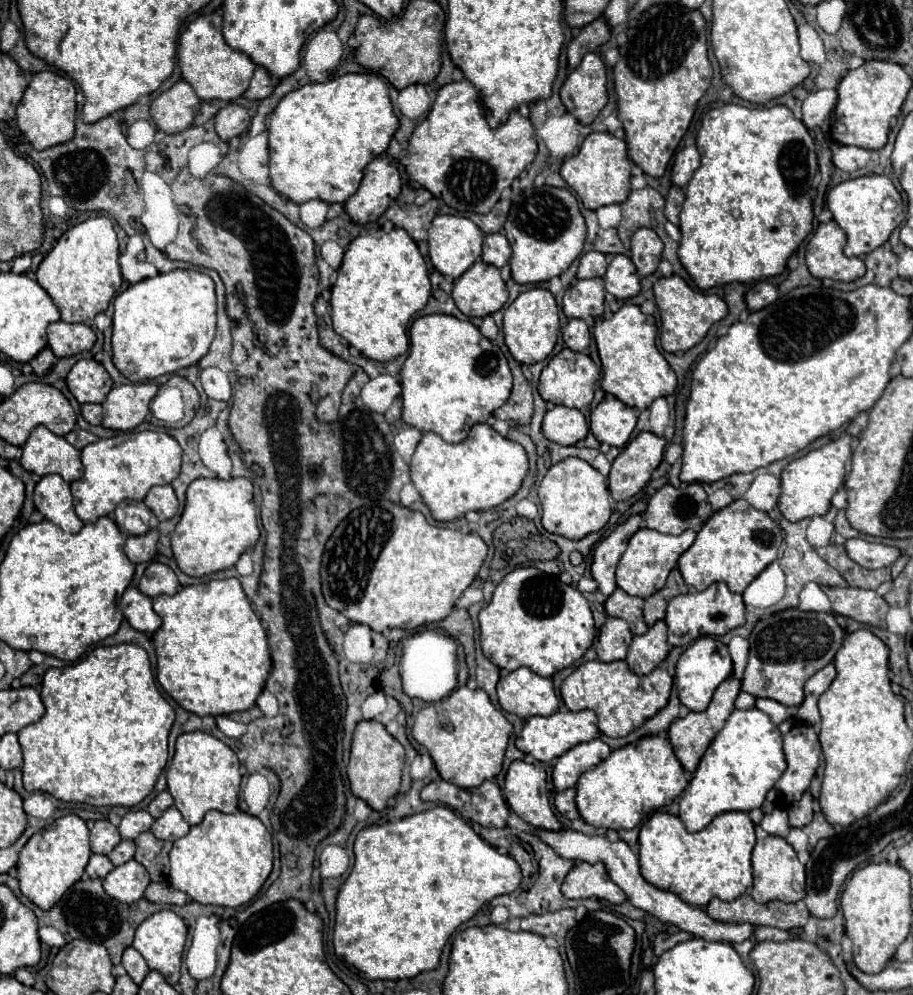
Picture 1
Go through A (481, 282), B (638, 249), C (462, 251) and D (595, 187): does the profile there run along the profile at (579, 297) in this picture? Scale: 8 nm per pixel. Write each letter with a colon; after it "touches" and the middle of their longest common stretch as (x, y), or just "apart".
A: apart
B: apart
C: apart
D: apart

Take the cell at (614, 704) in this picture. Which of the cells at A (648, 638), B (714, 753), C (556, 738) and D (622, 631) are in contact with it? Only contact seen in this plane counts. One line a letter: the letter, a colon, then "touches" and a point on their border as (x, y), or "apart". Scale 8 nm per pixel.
A: touches (640, 674)
B: apart
C: touches (589, 710)
D: touches (611, 661)

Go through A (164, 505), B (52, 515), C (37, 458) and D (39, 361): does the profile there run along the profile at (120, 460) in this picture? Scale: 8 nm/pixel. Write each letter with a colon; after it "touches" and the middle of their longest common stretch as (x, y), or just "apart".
A: touches (154, 486)
B: touches (73, 505)
C: touches (82, 466)
D: apart

